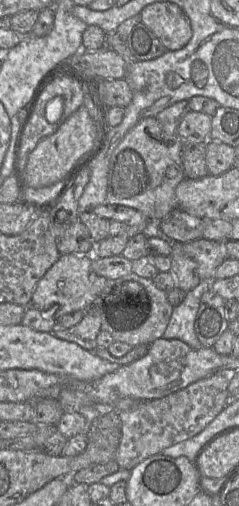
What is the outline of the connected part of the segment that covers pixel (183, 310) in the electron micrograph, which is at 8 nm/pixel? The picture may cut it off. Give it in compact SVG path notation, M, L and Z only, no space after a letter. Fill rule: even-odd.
M201 281L194 289L186 293L183 302L174 307L162 338L181 340L195 350L203 348L196 336L194 321L201 298L210 289L211 282Z

